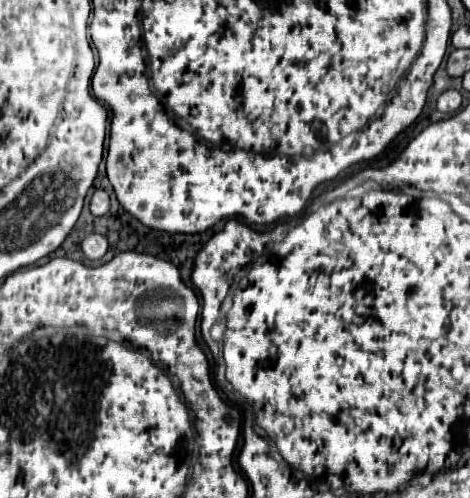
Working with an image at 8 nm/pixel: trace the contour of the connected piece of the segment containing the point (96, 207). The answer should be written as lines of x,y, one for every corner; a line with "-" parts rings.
94,191
92,199
90,199
90,213
96,217
102,217
108,213
108,209
110,209
108,193
106,191

